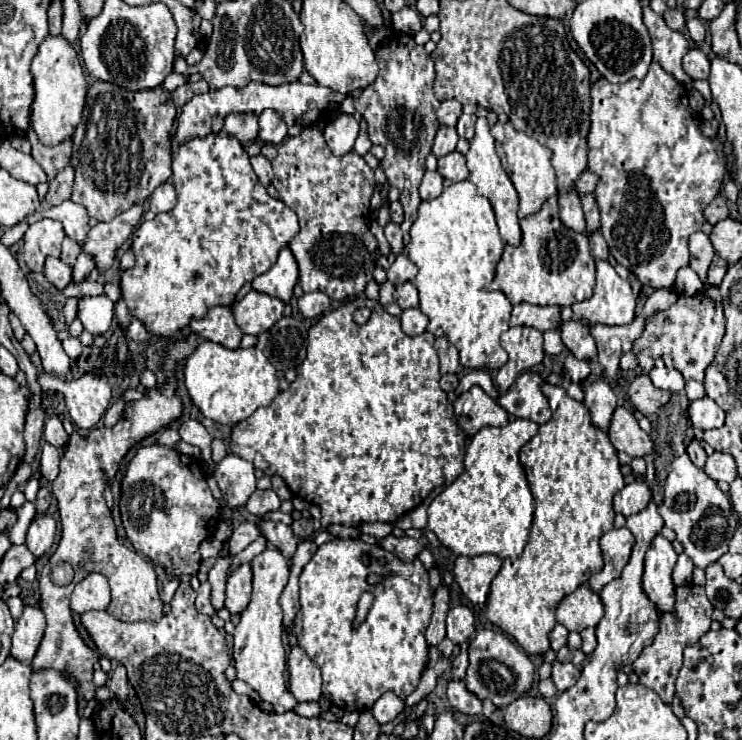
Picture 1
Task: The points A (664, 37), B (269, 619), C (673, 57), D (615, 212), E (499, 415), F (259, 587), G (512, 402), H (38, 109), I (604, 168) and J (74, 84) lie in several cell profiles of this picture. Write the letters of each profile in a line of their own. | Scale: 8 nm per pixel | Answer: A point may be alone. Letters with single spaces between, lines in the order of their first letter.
A C
B F
D I
E
G
H J

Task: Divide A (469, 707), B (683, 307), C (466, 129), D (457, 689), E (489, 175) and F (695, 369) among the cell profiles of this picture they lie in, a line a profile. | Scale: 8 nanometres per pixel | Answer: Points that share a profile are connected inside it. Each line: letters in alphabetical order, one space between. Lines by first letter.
A D
B F
C
E

